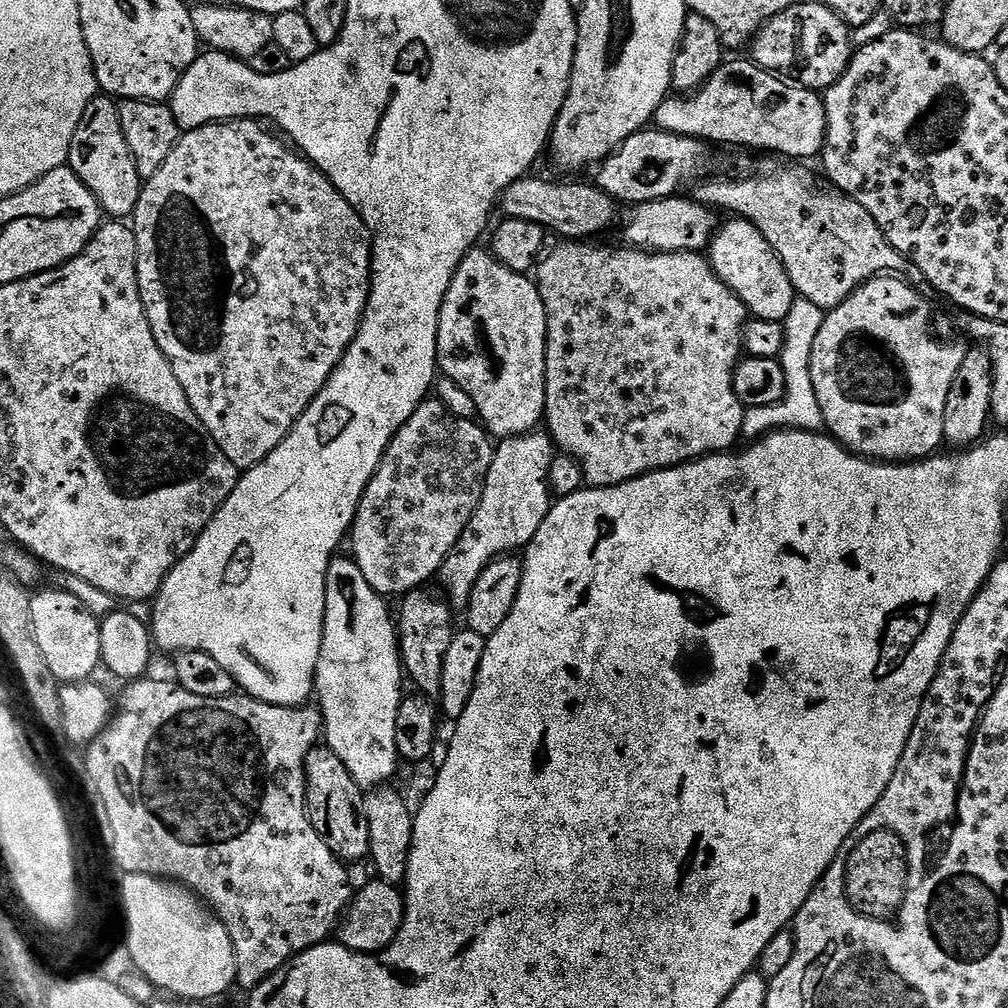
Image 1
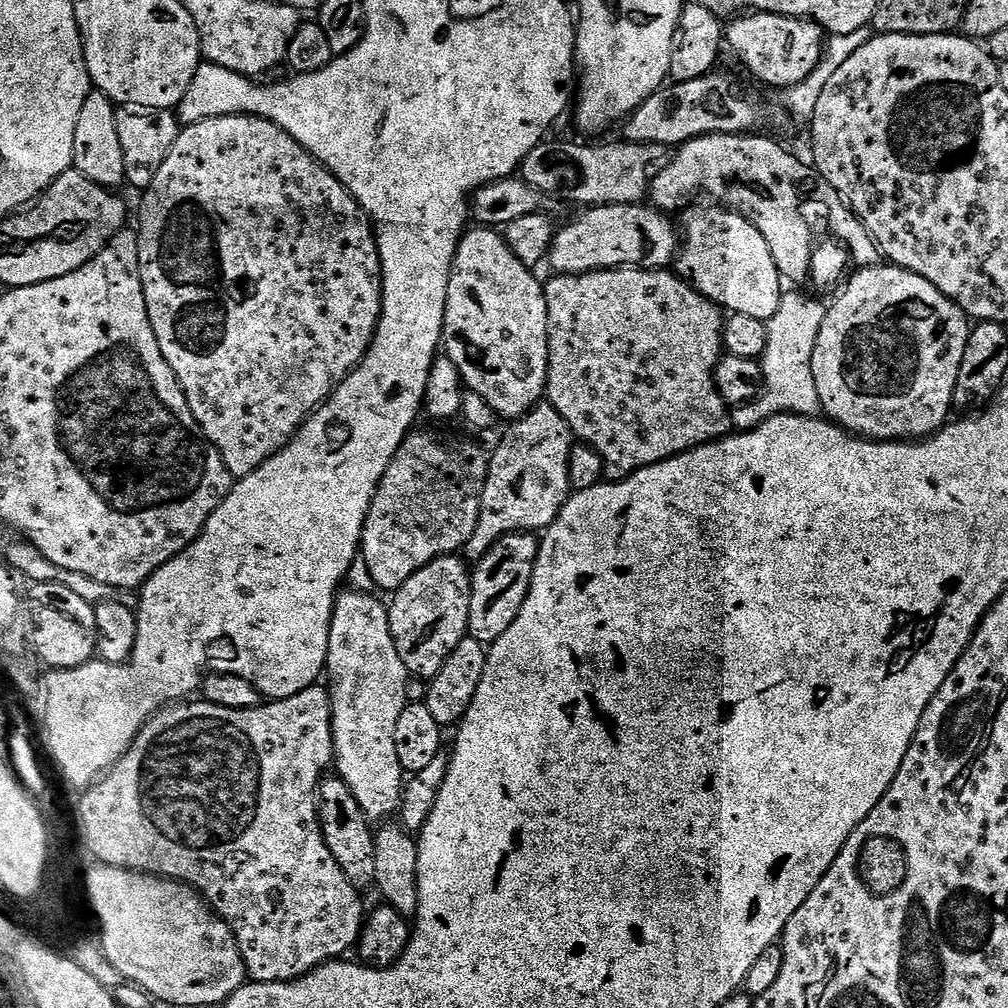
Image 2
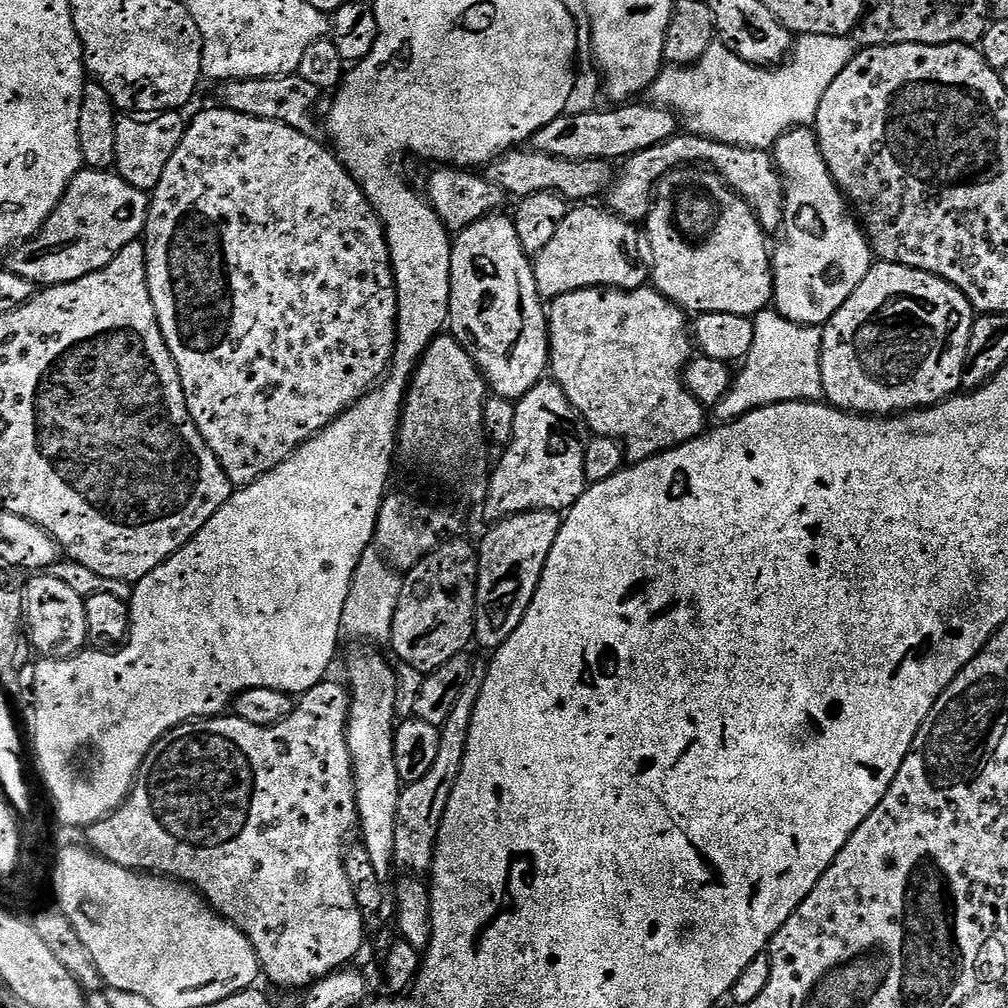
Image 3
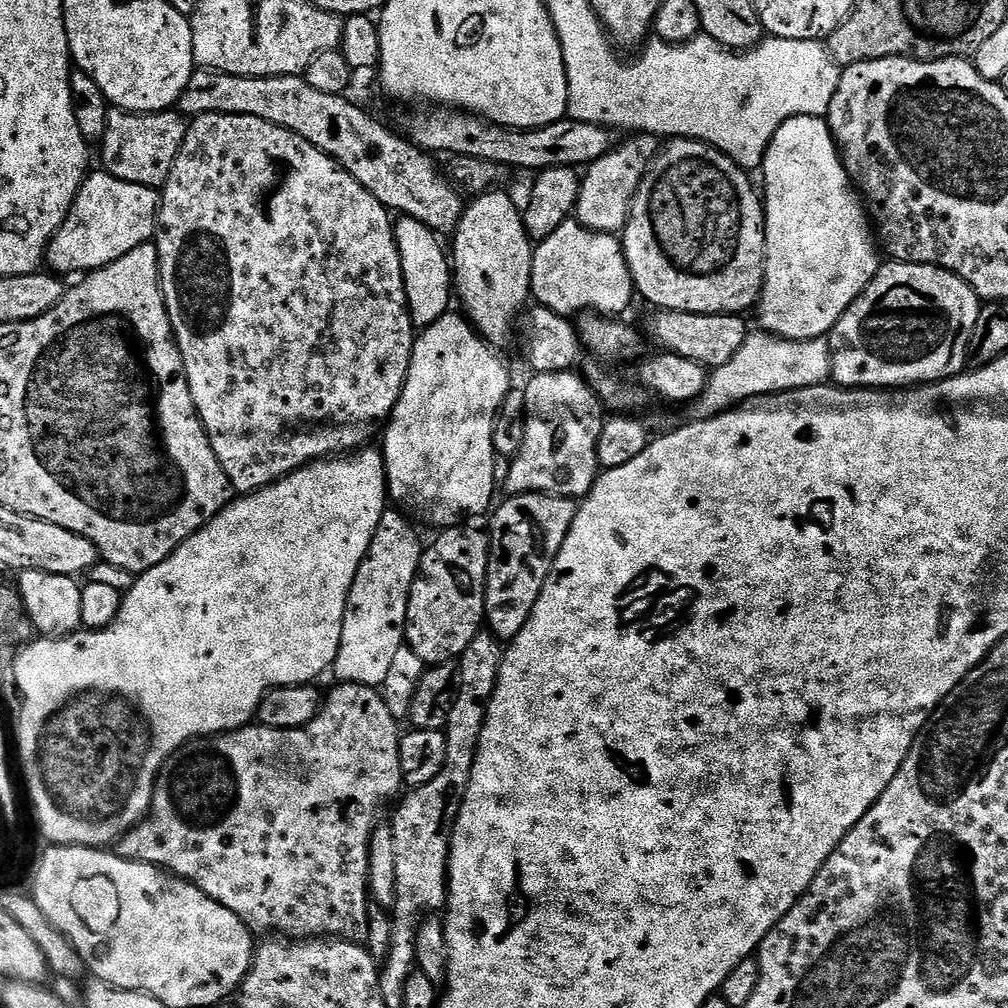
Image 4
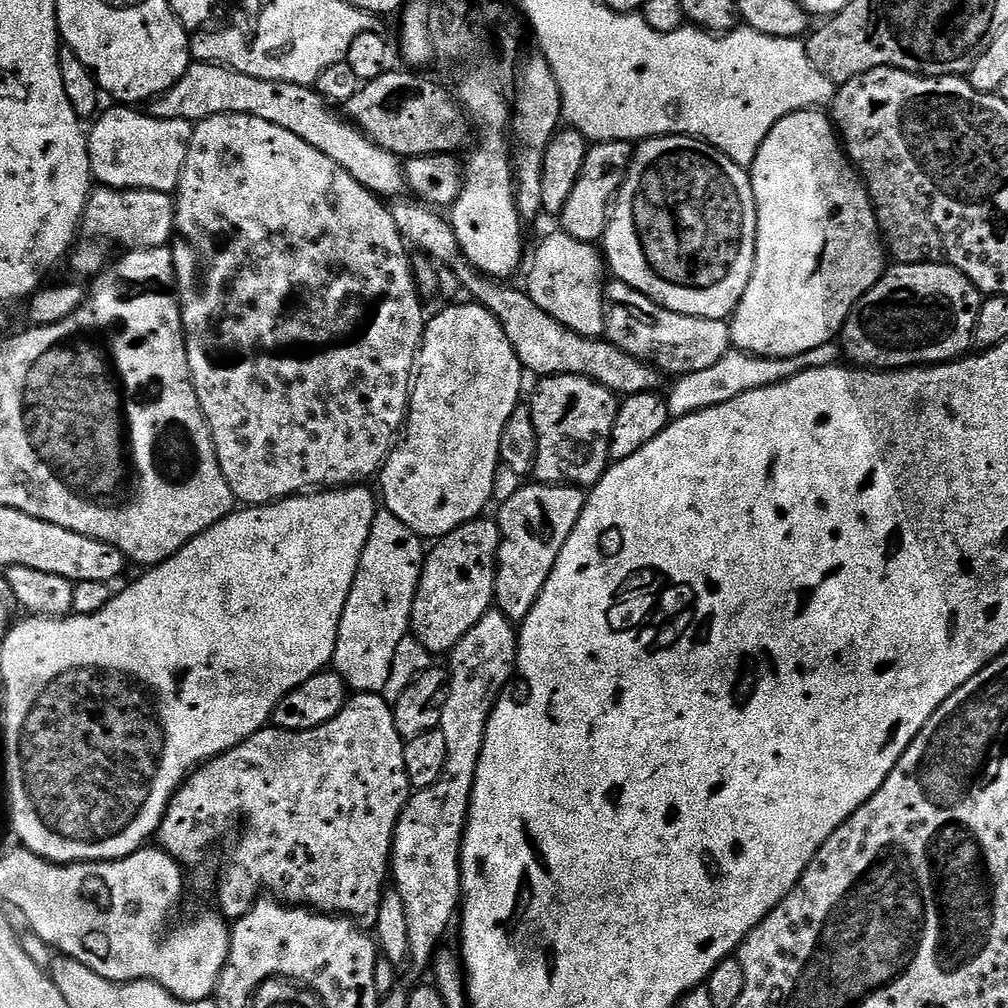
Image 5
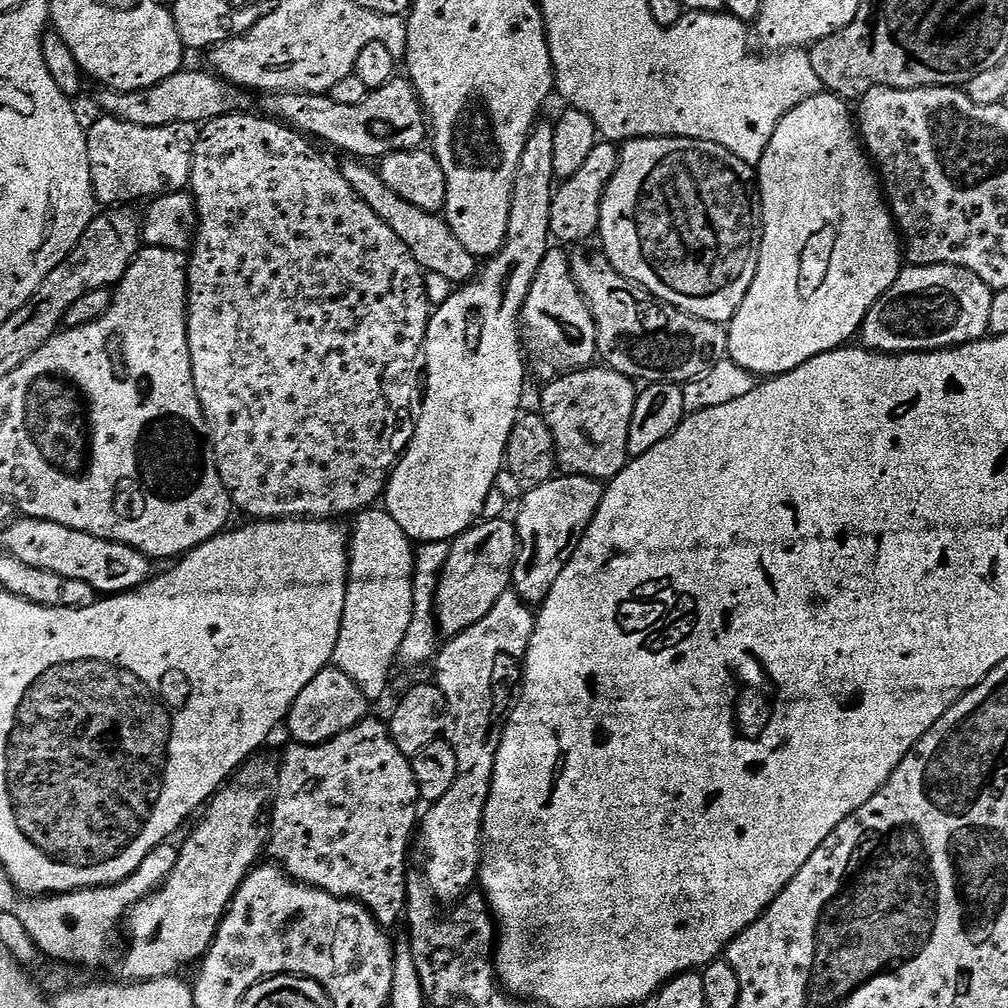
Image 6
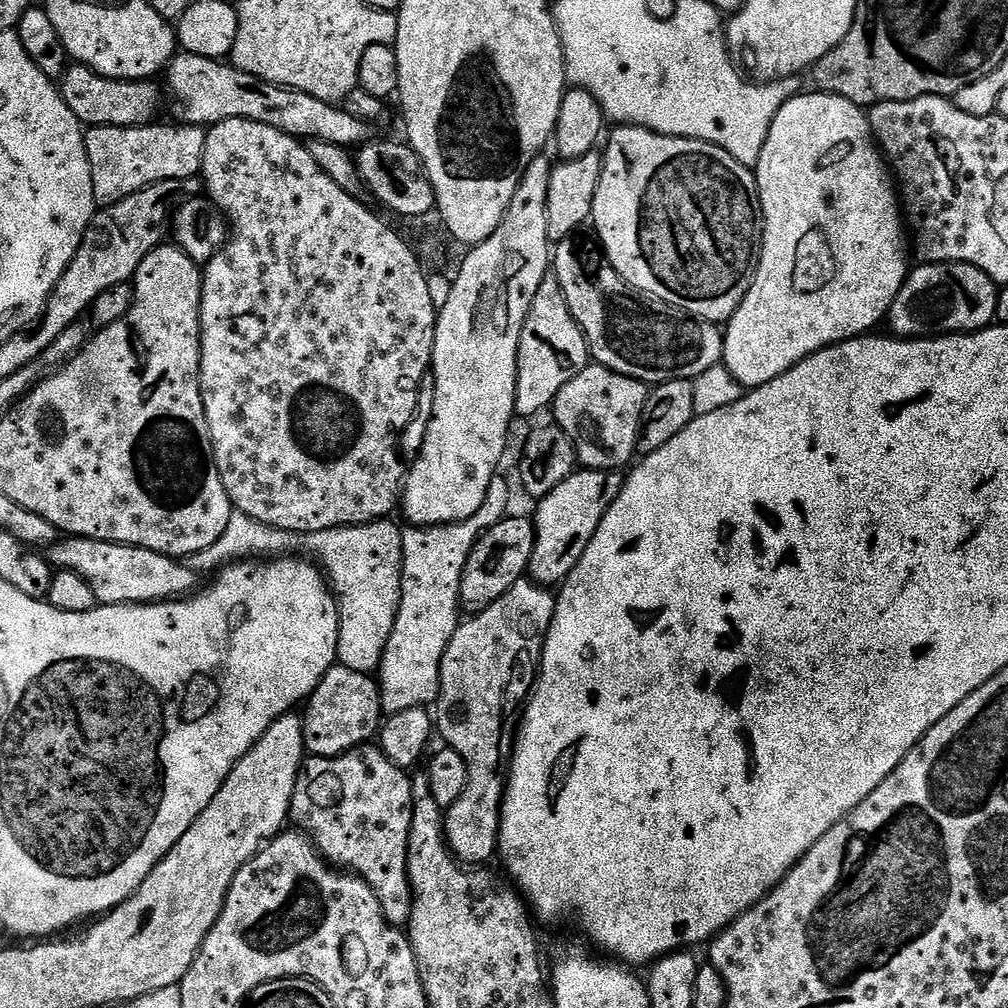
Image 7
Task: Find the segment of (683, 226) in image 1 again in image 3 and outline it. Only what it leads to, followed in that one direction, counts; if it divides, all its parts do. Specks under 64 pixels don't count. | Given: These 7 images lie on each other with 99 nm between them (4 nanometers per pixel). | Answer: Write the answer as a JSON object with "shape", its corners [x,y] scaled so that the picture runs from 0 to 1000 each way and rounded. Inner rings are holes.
{"shape":[[[575,200],[564,205],[558,224],[550,231],[550,236],[542,243],[542,248],[535,250],[528,258],[528,267],[537,295],[547,300],[553,294],[563,292],[578,286],[637,286],[645,278],[645,254],[641,249],[641,234],[630,221],[618,214],[612,214],[602,205],[590,206],[587,200]]]}

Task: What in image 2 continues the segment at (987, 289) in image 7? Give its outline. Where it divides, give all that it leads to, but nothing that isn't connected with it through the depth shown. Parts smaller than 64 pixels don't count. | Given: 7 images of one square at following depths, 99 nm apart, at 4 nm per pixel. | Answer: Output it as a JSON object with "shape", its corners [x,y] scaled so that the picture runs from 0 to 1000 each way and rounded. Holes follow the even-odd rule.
{"shape":[[[874,260],[867,266],[847,270],[836,283],[837,291],[823,302],[806,352],[808,383],[812,383],[816,412],[853,435],[870,438],[916,438],[941,420],[940,408],[946,405],[946,383],[958,347],[962,314],[931,284],[898,266]]]}

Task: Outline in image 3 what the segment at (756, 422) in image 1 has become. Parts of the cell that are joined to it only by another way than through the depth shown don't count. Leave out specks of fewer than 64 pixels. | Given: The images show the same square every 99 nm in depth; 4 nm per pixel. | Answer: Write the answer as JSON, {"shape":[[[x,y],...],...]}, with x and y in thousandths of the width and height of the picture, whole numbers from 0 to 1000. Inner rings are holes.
{"shape":[[[759,308],[748,317],[748,343],[744,343],[744,351],[739,353],[729,370],[725,385],[716,396],[710,400],[708,412],[711,418],[721,419],[730,417],[750,405],[759,405],[765,401],[779,401],[789,397],[813,399],[817,397],[817,384],[815,383],[815,351],[816,328],[809,321],[789,321],[769,308]]]}

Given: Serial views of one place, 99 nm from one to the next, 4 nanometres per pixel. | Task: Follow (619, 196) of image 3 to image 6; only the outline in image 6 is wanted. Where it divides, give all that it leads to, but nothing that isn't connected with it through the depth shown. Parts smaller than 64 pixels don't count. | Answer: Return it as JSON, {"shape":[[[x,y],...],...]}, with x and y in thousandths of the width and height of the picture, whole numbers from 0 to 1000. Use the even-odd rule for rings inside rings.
{"shape":[[[592,141],[585,149],[581,162],[570,170],[564,179],[559,180],[548,191],[544,229],[557,238],[560,244],[571,244],[592,233],[595,229],[595,205],[601,185],[609,177],[609,169],[615,160],[615,147],[607,141]]]}

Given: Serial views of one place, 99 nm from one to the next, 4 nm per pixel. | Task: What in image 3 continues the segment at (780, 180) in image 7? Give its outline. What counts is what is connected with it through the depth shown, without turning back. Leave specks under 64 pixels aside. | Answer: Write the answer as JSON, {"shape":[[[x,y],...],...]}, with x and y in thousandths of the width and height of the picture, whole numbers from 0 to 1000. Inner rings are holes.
{"shape":[[[805,126],[787,127],[779,135],[775,135],[774,140],[768,144],[768,158],[780,180],[778,209],[782,212],[790,210],[786,223],[785,218],[781,223],[782,235],[771,246],[769,243],[768,253],[765,255],[768,306],[775,313],[789,321],[816,323],[836,304],[839,296],[843,296],[843,292],[851,288],[851,280],[855,280],[855,276],[859,276],[859,272],[865,267],[865,243],[861,241],[854,219],[843,209],[842,199],[827,181],[815,157],[810,132]]]}

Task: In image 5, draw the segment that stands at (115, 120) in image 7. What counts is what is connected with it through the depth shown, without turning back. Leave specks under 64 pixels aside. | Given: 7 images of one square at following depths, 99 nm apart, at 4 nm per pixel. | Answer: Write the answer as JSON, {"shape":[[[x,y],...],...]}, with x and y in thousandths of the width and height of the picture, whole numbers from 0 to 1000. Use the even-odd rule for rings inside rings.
{"shape":[[[219,63],[187,64],[185,73],[169,89],[155,96],[149,103],[149,114],[166,119],[203,119],[220,113],[240,113],[272,121],[288,133],[296,133],[300,141],[308,141],[312,149],[319,149],[327,161],[335,161],[351,181],[359,181],[378,196],[397,196],[402,193],[403,180],[398,156],[379,149],[366,139],[348,119],[342,117],[324,99],[320,99],[313,86],[292,81],[268,81],[260,77],[248,77],[248,73],[233,71]]]}

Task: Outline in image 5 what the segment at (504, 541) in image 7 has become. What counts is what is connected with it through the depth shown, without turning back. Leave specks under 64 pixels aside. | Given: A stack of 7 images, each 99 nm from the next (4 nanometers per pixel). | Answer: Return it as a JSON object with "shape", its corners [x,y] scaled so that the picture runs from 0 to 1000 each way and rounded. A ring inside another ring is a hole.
{"shape":[[[473,514],[454,522],[446,530],[436,533],[421,554],[421,564],[409,602],[408,630],[428,649],[447,648],[474,621],[474,617],[489,602],[492,593],[492,552],[496,549],[496,521],[491,515]]]}

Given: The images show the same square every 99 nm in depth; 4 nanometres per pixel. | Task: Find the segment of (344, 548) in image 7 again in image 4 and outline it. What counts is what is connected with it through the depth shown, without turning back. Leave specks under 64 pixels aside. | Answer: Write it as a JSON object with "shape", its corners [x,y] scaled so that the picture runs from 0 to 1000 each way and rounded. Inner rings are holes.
{"shape":[[[382,506],[375,518],[375,526],[371,526],[367,546],[363,546],[363,554],[359,554],[355,562],[355,569],[351,573],[351,581],[347,581],[343,597],[339,637],[328,662],[328,666],[333,667],[334,676],[376,684],[383,677],[391,649],[403,639],[403,605],[407,585],[417,567],[419,551],[417,532],[409,525],[408,519],[410,517],[400,507]]]}

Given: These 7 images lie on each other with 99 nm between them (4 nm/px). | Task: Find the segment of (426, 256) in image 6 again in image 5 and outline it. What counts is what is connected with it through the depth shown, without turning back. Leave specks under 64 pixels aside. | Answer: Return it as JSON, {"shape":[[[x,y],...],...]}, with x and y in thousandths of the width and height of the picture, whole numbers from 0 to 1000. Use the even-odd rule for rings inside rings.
{"shape":[[[393,196],[388,199],[391,224],[395,224],[397,235],[401,241],[413,246],[424,257],[434,263],[441,262],[452,273],[452,278],[465,290],[467,297],[476,302],[502,327],[502,335],[506,335],[506,343],[510,343],[510,351],[516,356],[516,363],[521,370],[542,373],[579,373],[582,377],[593,379],[605,388],[622,395],[629,391],[652,388],[656,383],[657,370],[646,361],[639,361],[633,355],[621,351],[613,343],[609,343],[602,335],[578,333],[546,315],[530,296],[526,296],[519,285],[507,286],[507,281],[499,277],[482,274],[476,271],[460,254],[458,244],[448,227],[447,217],[440,218],[436,209],[420,204],[407,196]]]}

